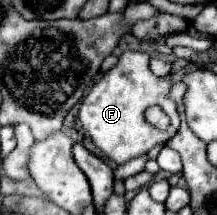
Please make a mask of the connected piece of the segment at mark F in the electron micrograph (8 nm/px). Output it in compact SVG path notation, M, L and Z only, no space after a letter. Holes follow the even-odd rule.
M126 50L120 56L118 64L100 76L100 80L90 88L84 102L80 104L78 118L82 126L90 134L92 142L118 166L138 158L140 154L146 154L146 150L152 150L158 144L166 144L174 136L174 132L178 132L180 126L176 104L168 98L172 82L168 78L154 76L148 68L148 60L150 56L146 52ZM148 106L160 106L170 116L170 128L166 132L158 132L150 128L148 122L144 122L144 110ZM138 136L142 142L140 146Z

